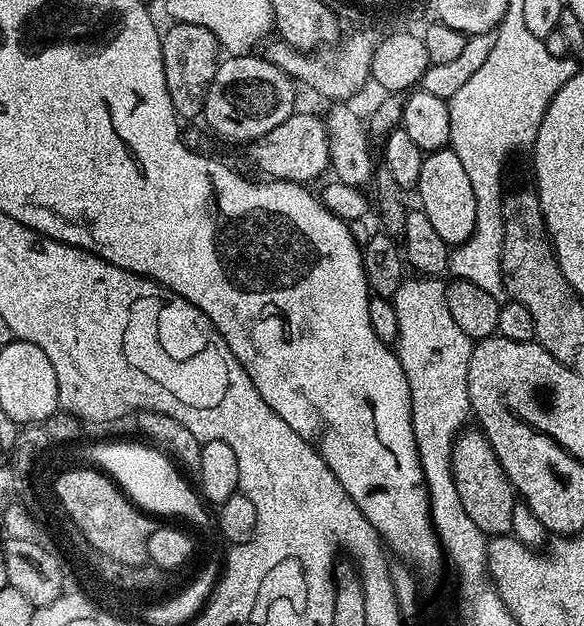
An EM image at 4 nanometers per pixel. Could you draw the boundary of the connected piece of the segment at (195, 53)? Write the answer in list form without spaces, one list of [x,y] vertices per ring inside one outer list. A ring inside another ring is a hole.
[[[176,22],[170,27],[162,33],[161,51],[171,104],[180,119],[198,119],[204,113],[206,93],[221,63],[221,49],[217,37],[202,25]]]

